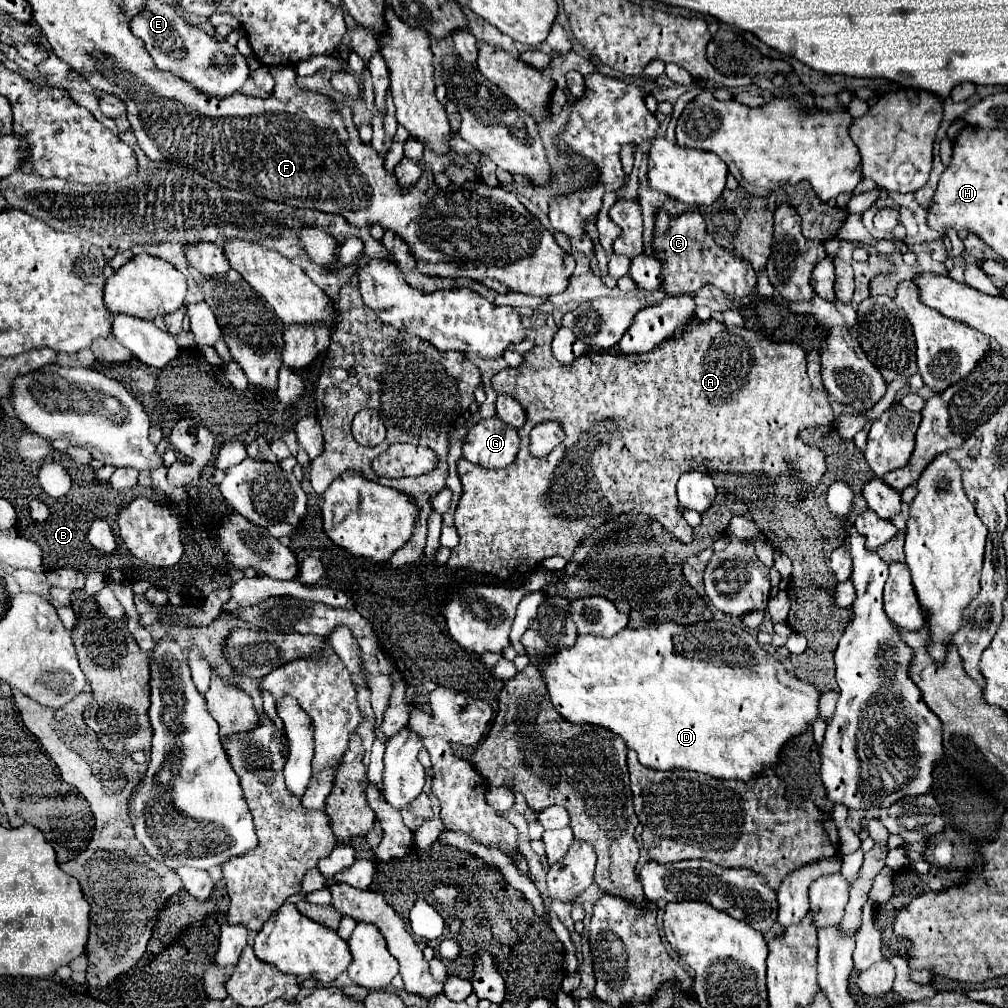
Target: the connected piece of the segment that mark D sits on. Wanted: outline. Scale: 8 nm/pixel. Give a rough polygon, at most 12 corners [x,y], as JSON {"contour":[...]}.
{"contour":[[729,621],[537,663],[651,769],[747,781],[819,717]]}

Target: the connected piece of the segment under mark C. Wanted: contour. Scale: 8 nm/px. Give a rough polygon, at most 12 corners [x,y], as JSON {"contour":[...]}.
{"contour":[[657,211],[651,247],[669,297],[717,285],[745,297],[751,263],[719,247],[699,211]]}

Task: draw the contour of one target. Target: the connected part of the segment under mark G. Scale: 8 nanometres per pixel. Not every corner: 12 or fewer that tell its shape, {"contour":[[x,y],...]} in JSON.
{"contour":[[491,417],[467,431],[463,457],[487,469],[515,461],[517,429]]}

